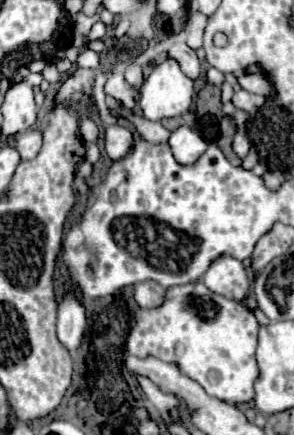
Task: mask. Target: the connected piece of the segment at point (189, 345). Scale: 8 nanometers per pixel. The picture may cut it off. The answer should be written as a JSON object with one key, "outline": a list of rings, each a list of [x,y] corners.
{"outline":[[[204,282],[172,286],[164,302],[156,308],[138,308],[136,324],[128,334],[128,352],[138,358],[154,356],[162,362],[176,364],[188,378],[196,380],[208,396],[228,404],[250,402],[254,394],[258,320],[254,312],[236,300],[210,292]]]}

